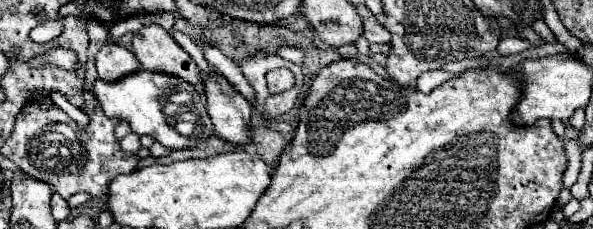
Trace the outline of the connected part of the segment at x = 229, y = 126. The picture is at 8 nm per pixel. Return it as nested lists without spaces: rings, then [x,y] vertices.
[[[208,71],[202,77],[206,109],[212,119],[214,131],[234,143],[244,145],[250,141],[250,103],[234,89],[234,85],[220,73]]]

